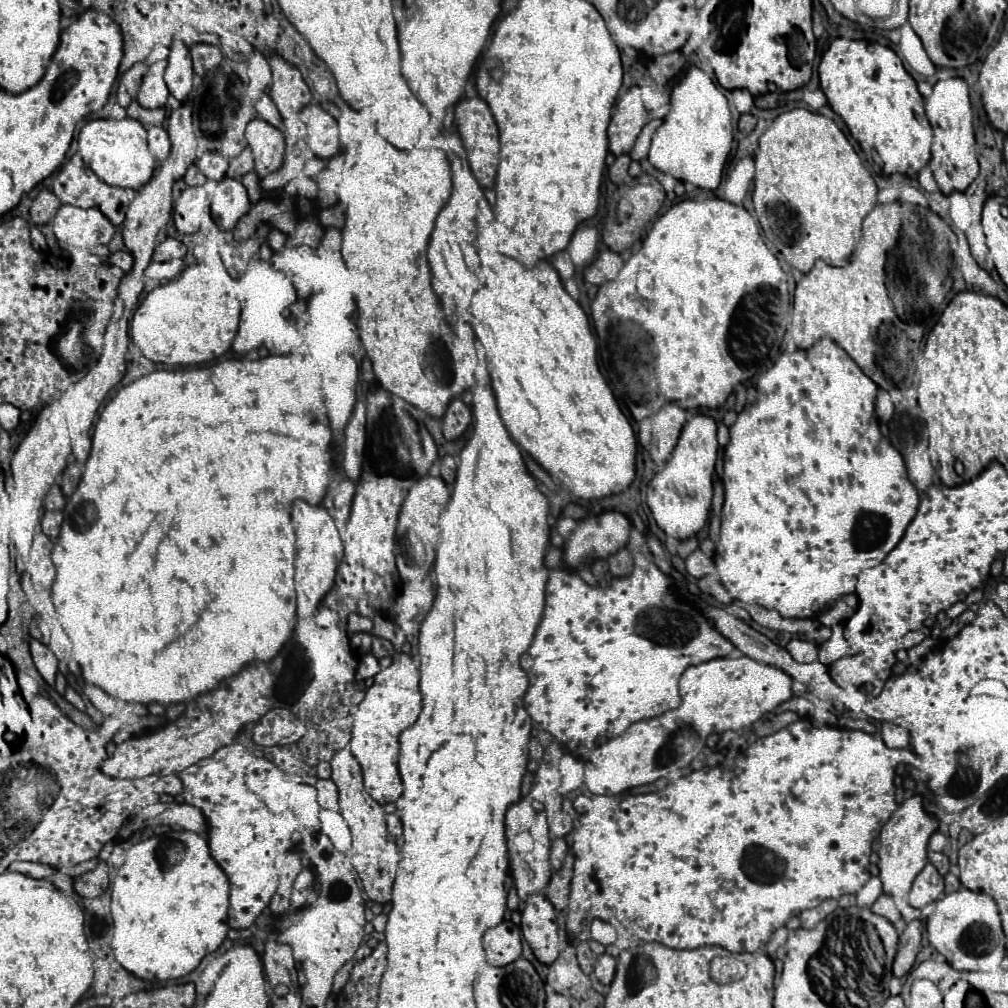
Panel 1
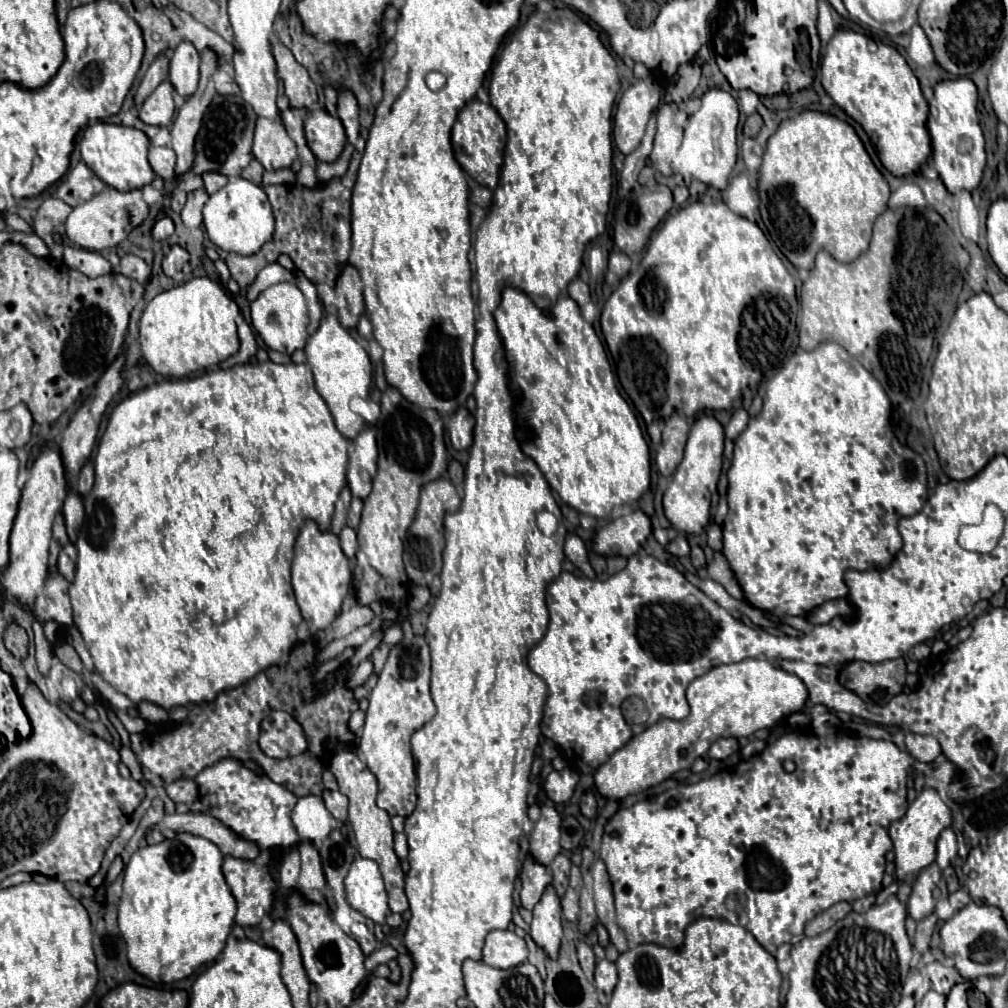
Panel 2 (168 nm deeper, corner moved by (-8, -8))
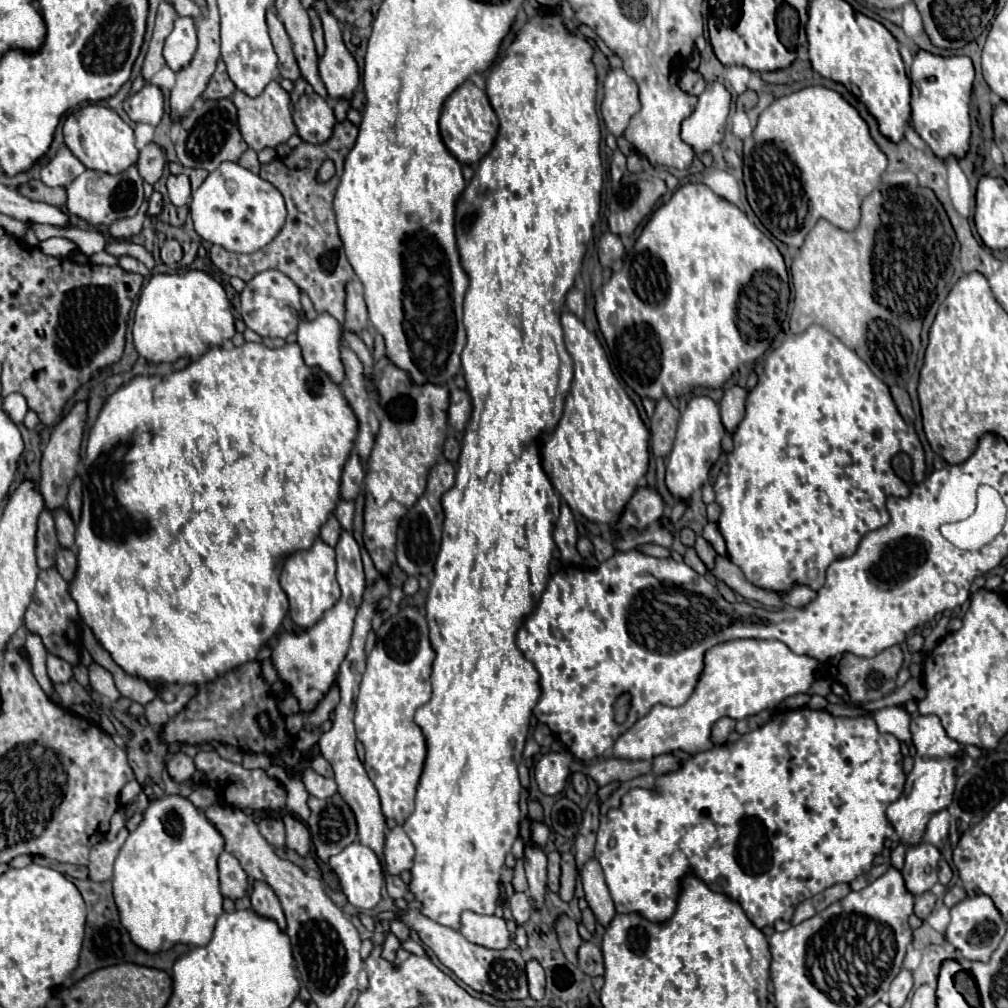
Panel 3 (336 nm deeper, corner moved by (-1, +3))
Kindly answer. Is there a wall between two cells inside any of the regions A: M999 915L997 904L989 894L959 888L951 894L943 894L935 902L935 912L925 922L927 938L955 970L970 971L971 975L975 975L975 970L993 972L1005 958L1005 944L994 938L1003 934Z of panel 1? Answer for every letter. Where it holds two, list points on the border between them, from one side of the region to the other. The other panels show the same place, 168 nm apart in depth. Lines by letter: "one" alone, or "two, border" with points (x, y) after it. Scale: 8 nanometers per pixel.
A: one

